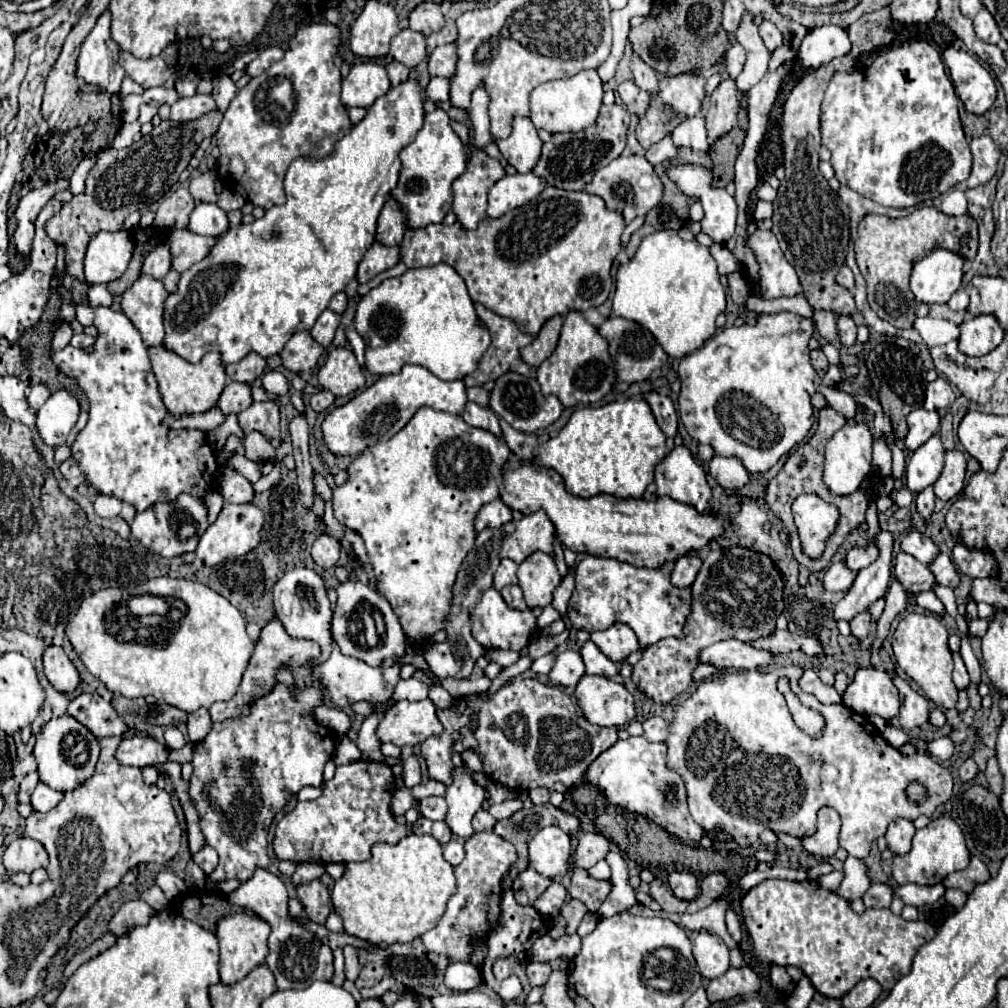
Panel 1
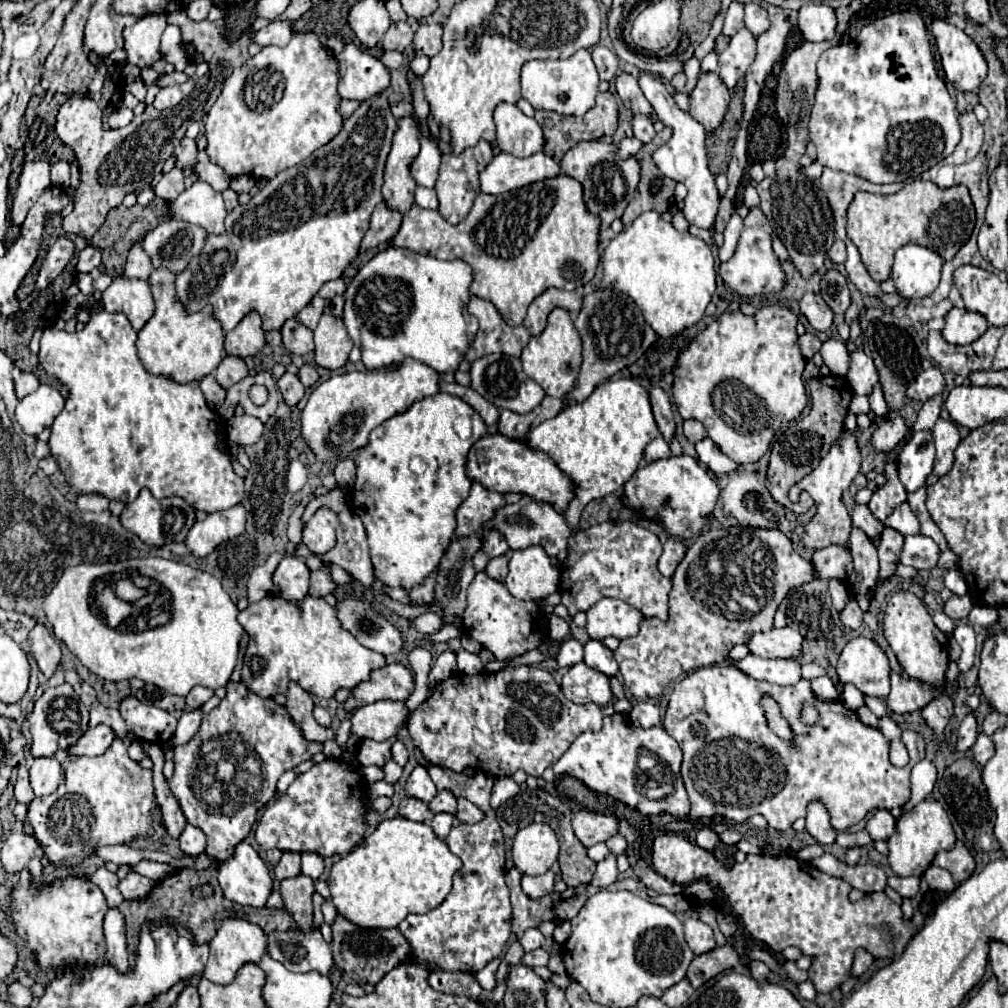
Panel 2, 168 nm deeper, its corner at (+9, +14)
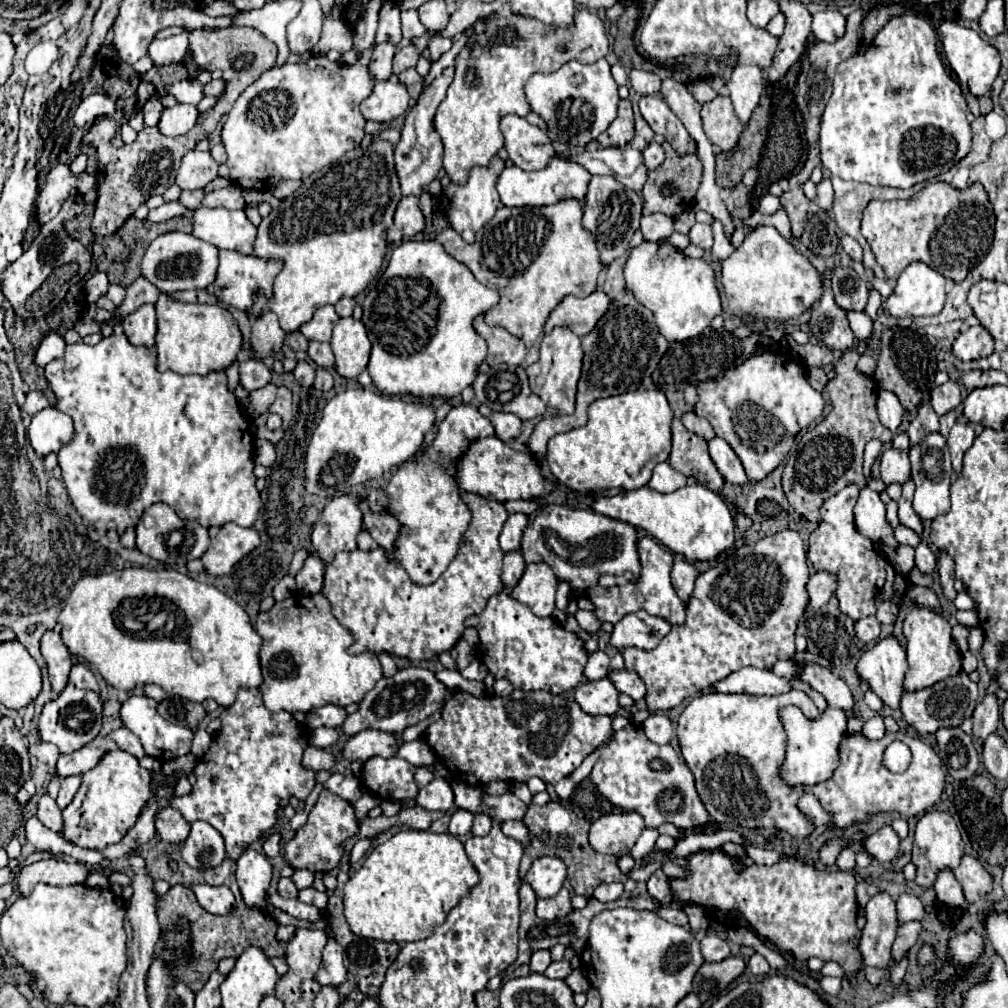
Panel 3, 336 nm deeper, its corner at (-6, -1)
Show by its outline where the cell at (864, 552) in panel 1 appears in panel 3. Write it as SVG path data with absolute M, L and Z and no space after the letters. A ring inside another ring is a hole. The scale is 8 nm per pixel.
M816 572L808 582L808 594L810 594L810 608L816 610L824 606L834 594L836 594L836 574L830 572Z

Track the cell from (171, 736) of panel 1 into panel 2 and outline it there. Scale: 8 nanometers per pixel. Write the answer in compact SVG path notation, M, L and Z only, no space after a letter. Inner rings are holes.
M129 695L119 703L119 713L135 739L155 745L169 741L177 727L177 719L173 715L159 707L143 705L135 695Z

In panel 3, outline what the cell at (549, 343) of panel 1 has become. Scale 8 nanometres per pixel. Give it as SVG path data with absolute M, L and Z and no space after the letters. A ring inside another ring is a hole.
M600 290L592 292L586 298L566 296L548 316L546 326L544 326L544 334L552 332L558 326L568 326L574 334L578 334L582 338L588 332L592 332L596 322L608 310L608 304L610 304L610 298Z

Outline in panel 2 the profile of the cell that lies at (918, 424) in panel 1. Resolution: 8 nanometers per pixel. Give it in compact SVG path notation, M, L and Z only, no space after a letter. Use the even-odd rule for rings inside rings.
M903 417L883 421L871 435L875 453L889 453L907 433L907 421Z

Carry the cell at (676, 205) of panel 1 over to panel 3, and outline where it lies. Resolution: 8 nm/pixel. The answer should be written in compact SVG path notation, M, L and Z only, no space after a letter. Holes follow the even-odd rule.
M668 142L662 144L664 152L666 152L666 160L652 172L648 172L648 180L642 188L642 196L644 196L644 214L656 214L662 212L670 218L676 218L678 214L682 214L690 202L696 196L696 190L700 186L700 178L702 178L702 162L698 160L698 156L688 154L688 156L680 156L676 152L676 148L672 148Z

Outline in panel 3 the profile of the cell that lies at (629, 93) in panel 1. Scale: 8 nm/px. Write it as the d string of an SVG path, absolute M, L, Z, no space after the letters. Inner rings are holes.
M642 96L640 102L640 114L648 122L648 126L656 132L662 134L678 152L688 154L696 152L694 140L686 132L684 124L678 120L678 116L668 108L664 98L660 96Z

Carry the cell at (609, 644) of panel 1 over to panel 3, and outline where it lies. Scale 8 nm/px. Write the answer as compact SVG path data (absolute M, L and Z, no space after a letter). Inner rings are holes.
M644 610L626 614L620 622L614 624L610 646L624 650L636 646L640 650L652 650L656 644L670 632L670 624L658 616L650 616Z

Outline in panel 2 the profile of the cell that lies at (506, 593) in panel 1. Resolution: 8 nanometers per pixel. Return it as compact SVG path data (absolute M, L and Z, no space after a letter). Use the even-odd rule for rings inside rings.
M505 553L505 555L499 555L499 557L493 557L493 559L487 563L485 573L487 573L489 577L493 577L495 581L503 583L505 577L507 577L507 563L509 563L509 555L507 555L507 553Z

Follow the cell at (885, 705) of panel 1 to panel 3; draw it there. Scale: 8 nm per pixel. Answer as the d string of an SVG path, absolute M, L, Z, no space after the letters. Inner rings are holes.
M894 636L878 640L860 656L856 664L858 676L868 682L870 690L884 702L884 706L892 710L900 708L906 670L906 652Z

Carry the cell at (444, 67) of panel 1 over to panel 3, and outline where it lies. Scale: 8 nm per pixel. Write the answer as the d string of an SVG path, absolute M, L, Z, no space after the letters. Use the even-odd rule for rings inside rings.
M440 34L432 36L430 38L430 44L428 44L428 50L430 50L430 60L436 62L444 52L448 52L452 48L452 40L450 38L442 38Z

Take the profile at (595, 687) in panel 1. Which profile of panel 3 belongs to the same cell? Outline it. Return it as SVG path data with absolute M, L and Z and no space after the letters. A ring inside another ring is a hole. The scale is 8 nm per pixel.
M608 678L596 682L582 682L576 686L576 702L578 706L592 716L614 716L620 710L618 690Z

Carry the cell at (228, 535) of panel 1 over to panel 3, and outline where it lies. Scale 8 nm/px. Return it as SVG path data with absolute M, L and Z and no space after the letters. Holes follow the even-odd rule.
M228 522L220 528L218 536L210 542L210 548L200 558L206 572L212 576L224 576L232 566L250 554L260 544L260 534L254 528L242 528Z

